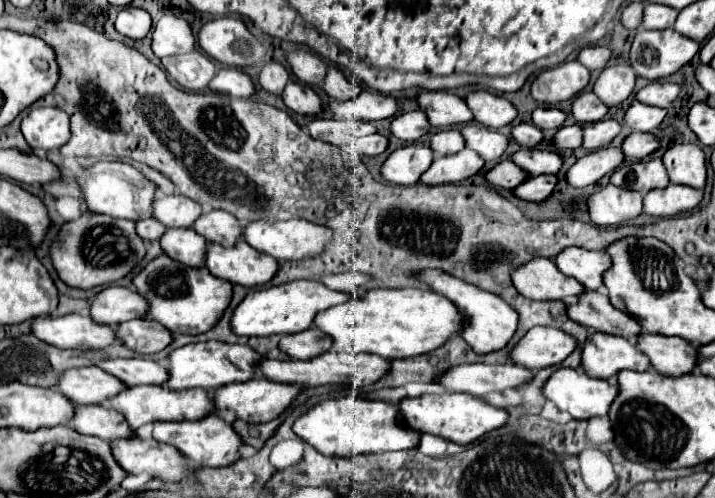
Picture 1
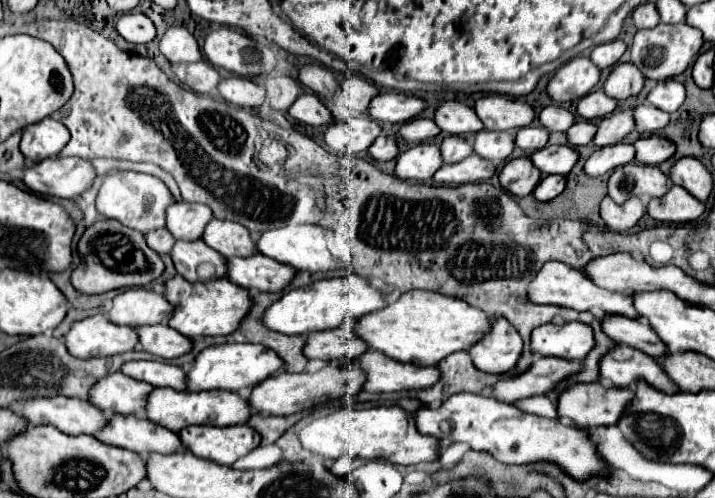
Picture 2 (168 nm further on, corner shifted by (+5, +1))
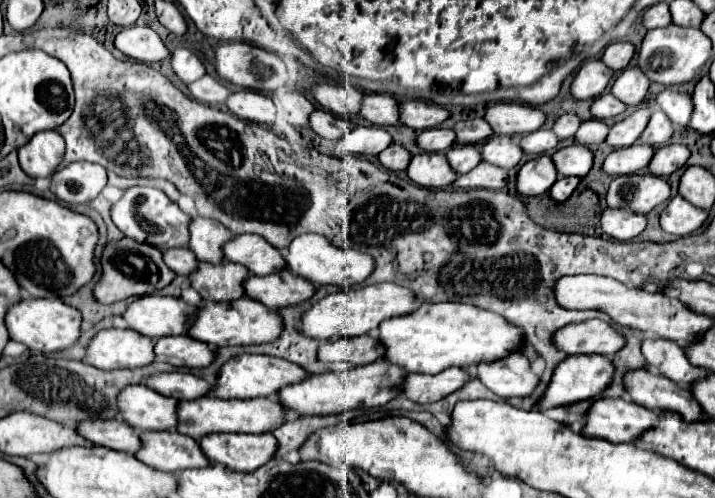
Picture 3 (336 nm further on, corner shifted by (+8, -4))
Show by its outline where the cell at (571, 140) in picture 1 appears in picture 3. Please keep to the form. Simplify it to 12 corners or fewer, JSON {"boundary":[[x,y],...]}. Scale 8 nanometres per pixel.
{"boundary":[[602,120],[582,122],[574,138],[590,144],[604,142],[608,124]]}

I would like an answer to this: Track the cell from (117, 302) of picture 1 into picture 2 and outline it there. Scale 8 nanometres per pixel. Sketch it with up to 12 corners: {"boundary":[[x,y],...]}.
{"boundary":[[127,289],[111,301],[115,325],[149,325],[171,317],[163,295]]}

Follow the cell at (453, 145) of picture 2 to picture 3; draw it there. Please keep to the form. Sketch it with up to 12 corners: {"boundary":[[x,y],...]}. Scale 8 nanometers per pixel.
{"boundary":[[452,146],[448,162],[458,174],[482,162],[478,146]]}

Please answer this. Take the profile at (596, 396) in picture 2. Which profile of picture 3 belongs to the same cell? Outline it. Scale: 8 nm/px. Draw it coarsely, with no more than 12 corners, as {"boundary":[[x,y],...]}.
{"boundary":[[622,398],[592,404],[584,436],[638,440],[658,414]]}

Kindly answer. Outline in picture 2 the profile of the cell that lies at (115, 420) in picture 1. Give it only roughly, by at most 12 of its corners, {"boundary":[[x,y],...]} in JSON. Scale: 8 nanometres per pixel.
{"boundary":[[109,415],[95,439],[147,455],[183,451],[173,431]]}

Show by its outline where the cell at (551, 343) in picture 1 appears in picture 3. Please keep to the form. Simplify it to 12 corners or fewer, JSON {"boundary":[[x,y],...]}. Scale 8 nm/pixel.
{"boundary":[[594,318],[554,334],[566,354],[614,356],[624,334]]}

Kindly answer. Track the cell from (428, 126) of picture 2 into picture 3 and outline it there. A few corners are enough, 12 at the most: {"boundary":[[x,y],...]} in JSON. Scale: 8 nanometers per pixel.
{"boundary":[[446,128],[420,132],[416,144],[426,152],[444,152],[456,144]]}

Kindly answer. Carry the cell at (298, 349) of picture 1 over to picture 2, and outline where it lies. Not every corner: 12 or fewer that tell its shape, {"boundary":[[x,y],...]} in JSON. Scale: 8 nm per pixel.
{"boundary":[[349,329],[307,335],[307,359],[353,359],[367,345]]}

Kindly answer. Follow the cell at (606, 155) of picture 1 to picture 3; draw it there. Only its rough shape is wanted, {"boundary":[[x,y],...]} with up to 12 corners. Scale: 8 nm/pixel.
{"boundary":[[632,144],[604,160],[612,176],[636,174],[650,164],[652,146]]}

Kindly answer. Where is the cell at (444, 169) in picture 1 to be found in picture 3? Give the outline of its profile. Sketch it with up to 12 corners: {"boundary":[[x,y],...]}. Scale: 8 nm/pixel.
{"boundary":[[482,162],[458,176],[454,188],[500,190],[508,170]]}

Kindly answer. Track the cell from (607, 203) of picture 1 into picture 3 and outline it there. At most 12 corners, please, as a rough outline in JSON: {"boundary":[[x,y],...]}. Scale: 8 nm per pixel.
{"boundary":[[608,208],[602,230],[630,242],[646,228],[646,216]]}

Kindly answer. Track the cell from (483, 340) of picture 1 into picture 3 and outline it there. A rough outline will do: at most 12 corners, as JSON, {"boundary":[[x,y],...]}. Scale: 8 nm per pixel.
{"boundary":[[522,352],[478,364],[476,376],[504,400],[526,398],[540,382]]}

